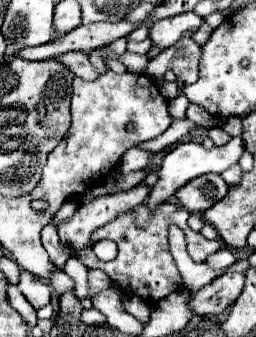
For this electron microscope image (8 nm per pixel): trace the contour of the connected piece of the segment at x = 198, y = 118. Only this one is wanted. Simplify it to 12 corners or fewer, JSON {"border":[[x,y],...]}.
{"border":[[191,103],[187,119],[198,127],[208,127],[212,115]]}

